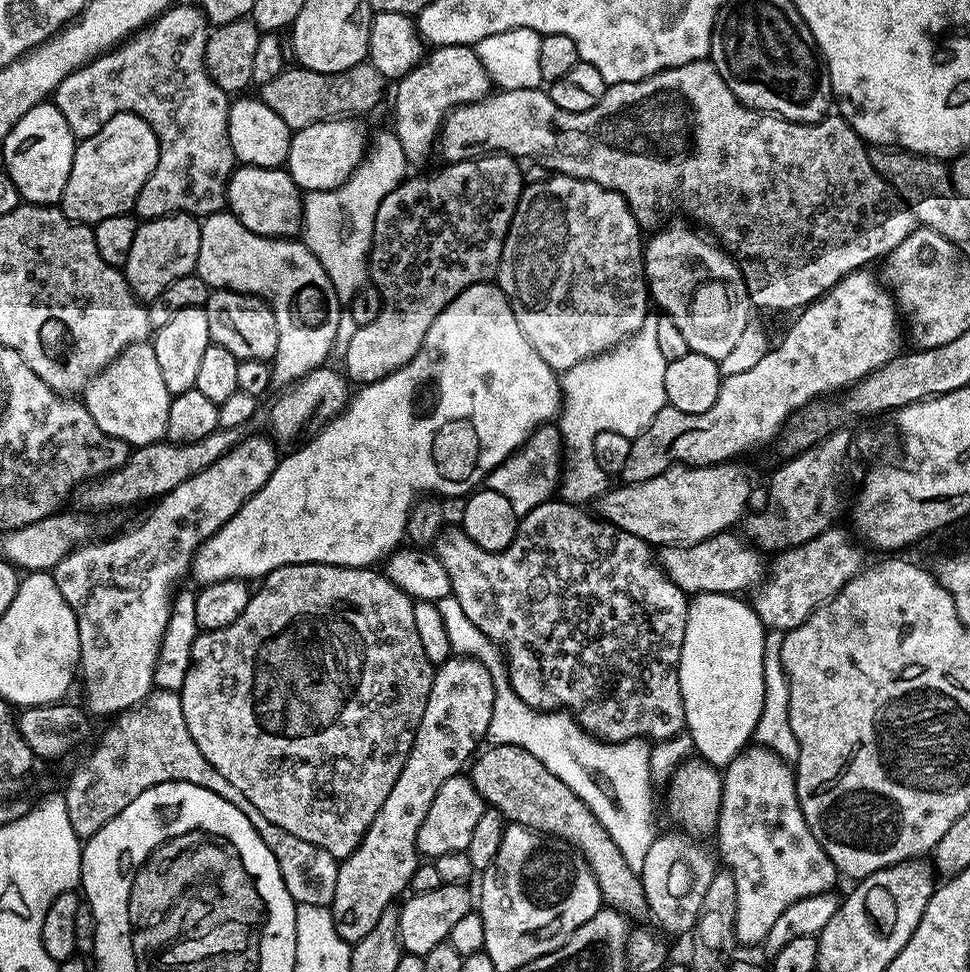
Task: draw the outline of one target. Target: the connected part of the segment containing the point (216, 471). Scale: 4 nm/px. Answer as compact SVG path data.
M245 435L240 443L235 444L222 458L218 458L218 462L206 466L206 470L202 470L198 474L194 474L194 478L182 482L182 486L174 486L174 490L170 490L165 496L159 497L159 499L151 505L153 508L150 509L137 524L130 525L125 532L120 532L117 536L110 537L109 540L93 539L91 542L85 542L81 544L80 547L73 548L71 552L67 552L67 554L57 562L54 569L56 585L58 586L58 590L62 592L62 598L66 598L66 602L70 604L70 610L74 610L74 618L78 620L78 642L80 643L80 667L78 672L82 680L84 676L84 700L82 699L82 704L93 717L115 717L121 712L127 712L129 708L135 708L137 704L144 703L144 701L152 695L154 691L155 664L158 662L159 650L162 646L164 631L167 629L168 619L171 618L174 603L172 591L175 590L176 583L178 583L183 576L187 577L189 575L192 567L192 558L196 555L197 548L205 544L227 520L234 518L234 514L238 514L238 510L241 506L268 481L270 474L277 466L277 445L273 443L267 435L264 436Z

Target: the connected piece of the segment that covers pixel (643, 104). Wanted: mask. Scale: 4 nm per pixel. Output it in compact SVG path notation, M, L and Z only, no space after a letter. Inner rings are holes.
M711 59L695 60L689 64L667 68L638 82L622 82L605 87L598 106L590 106L590 110L581 112L571 112L562 110L562 106L554 106L554 102L548 97L547 91L543 87L496 90L485 96L483 100L459 104L453 108L444 117L438 137L438 152L441 152L445 156L443 159L448 162L474 160L478 156L489 154L503 154L519 158L521 161L533 160L534 163L549 168L547 171L552 174L589 180L598 186L614 190L628 203L634 218L644 230L659 229L665 221L675 217L672 216L675 212L681 212L684 216L693 216L697 220L695 223L697 225L705 224L709 228L707 231L715 237L720 247L735 260L738 270L746 282L748 298L752 301L753 309L769 308L772 312L788 312L791 308L796 308L795 310L807 308L818 297L830 291L843 276L867 269L871 260L883 261L904 238L918 227L908 205L900 201L899 194L881 178L878 170L874 170L874 166L870 166L868 149L869 145L860 139L860 135L839 114L829 114L813 124L799 124L797 120L783 120L781 116L757 112L754 108L746 107L733 94L730 86L726 86L722 74L718 74Z

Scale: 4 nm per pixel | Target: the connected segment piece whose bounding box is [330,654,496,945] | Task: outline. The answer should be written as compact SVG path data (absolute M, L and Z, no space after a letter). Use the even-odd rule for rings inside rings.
M453 654L433 671L430 698L426 698L426 710L422 710L422 722L418 722L414 746L410 746L410 754L406 758L406 766L402 766L402 774L398 774L398 782L394 782L390 794L386 794L384 807L386 817L388 816L388 828L368 828L358 850L354 850L354 854L350 854L345 860L339 861L338 882L334 885L334 898L330 907L334 918L334 930L338 930L338 934L347 944L357 944L359 940L366 938L366 934L370 934L370 930L378 926L378 918L382 918L386 909L393 907L392 899L403 888L407 889L411 885L418 863L418 826L422 826L426 810L430 810L435 795L438 794L438 790L442 790L442 782L461 775L485 743L490 718L494 714L495 697L496 691L490 678L490 670L483 662L471 656Z

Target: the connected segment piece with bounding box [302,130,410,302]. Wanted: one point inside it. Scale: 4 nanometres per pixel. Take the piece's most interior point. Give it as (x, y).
(338, 226)

